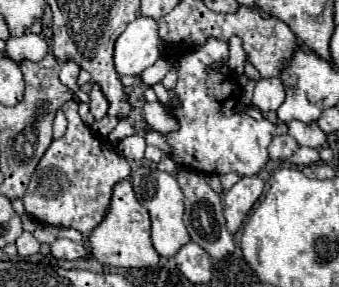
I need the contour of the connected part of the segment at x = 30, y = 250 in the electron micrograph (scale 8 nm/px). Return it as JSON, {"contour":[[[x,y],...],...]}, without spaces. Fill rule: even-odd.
{"contour":[[[22,232],[22,236],[16,240],[16,246],[22,258],[34,256],[40,252],[40,242],[30,232]]]}

